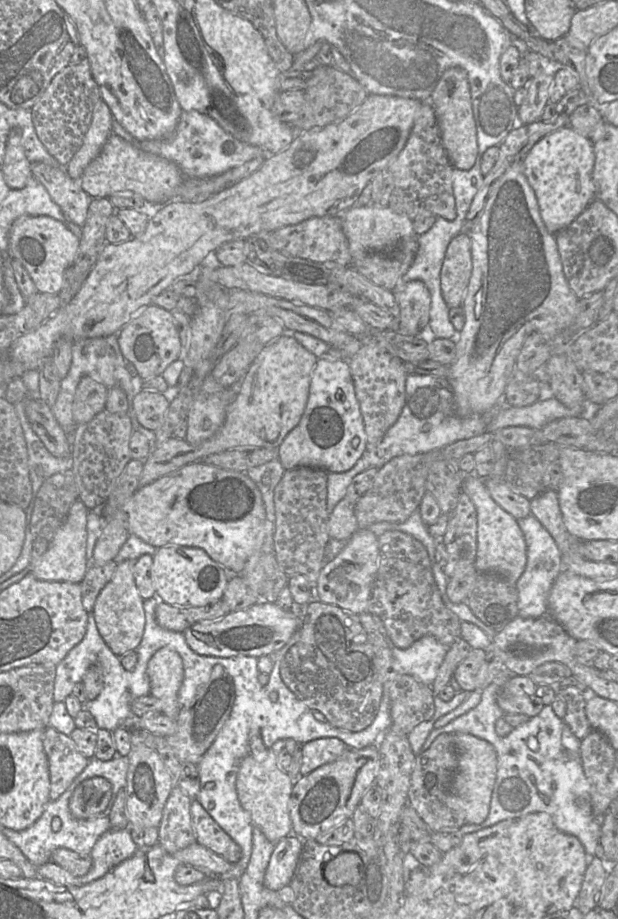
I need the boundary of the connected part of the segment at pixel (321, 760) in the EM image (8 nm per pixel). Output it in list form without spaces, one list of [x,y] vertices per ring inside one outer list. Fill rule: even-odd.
[[[320,738],[302,745],[300,775],[307,776],[322,765],[340,758],[349,746],[337,738]]]

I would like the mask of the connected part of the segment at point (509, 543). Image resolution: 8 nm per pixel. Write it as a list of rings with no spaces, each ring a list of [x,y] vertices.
[[[464,475],[464,491],[472,500],[477,511],[477,554],[475,568],[479,573],[497,574],[515,584],[522,575],[527,562],[527,547],[517,519],[501,508],[491,497],[485,479],[477,475]]]

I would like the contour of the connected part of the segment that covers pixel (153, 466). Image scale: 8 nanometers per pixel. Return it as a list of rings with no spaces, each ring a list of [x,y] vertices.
[[[280,336],[265,345],[239,382],[236,395],[227,408],[224,423],[219,430],[198,444],[172,437],[160,446],[153,446],[155,448],[144,460],[139,487],[185,465],[204,461],[211,454],[231,448],[258,446],[278,450],[287,434],[301,420],[309,396],[312,372],[318,359],[292,337]]]

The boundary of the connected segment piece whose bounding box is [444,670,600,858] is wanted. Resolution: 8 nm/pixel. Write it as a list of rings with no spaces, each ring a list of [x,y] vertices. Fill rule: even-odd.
[[[509,670],[501,671],[493,682],[482,690],[481,701],[476,707],[444,726],[444,733],[462,732],[476,736],[491,743],[497,753],[497,774],[489,814],[482,823],[465,824],[459,831],[466,835],[506,819],[543,812],[551,817],[559,831],[576,837],[589,858],[597,857],[600,819],[595,817],[592,811],[590,784],[584,774],[579,755],[581,740],[554,713],[550,705],[544,705],[537,716],[513,728],[505,737],[500,737],[495,731],[495,723],[505,715],[498,705],[498,695],[511,676],[517,675]],[[577,798],[582,799],[582,804],[575,804]]]

